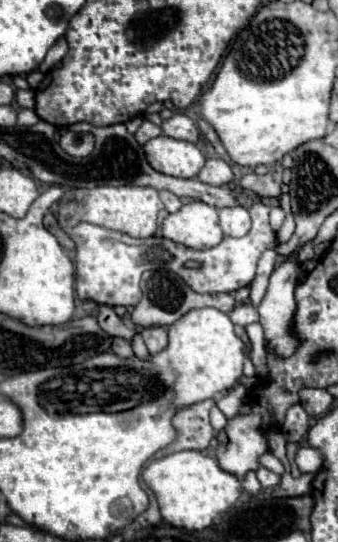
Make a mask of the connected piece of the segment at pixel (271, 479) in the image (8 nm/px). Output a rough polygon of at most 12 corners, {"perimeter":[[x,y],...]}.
{"perimeter":[[262,468],[256,470],[262,488],[272,488],[280,482],[278,474]]}

